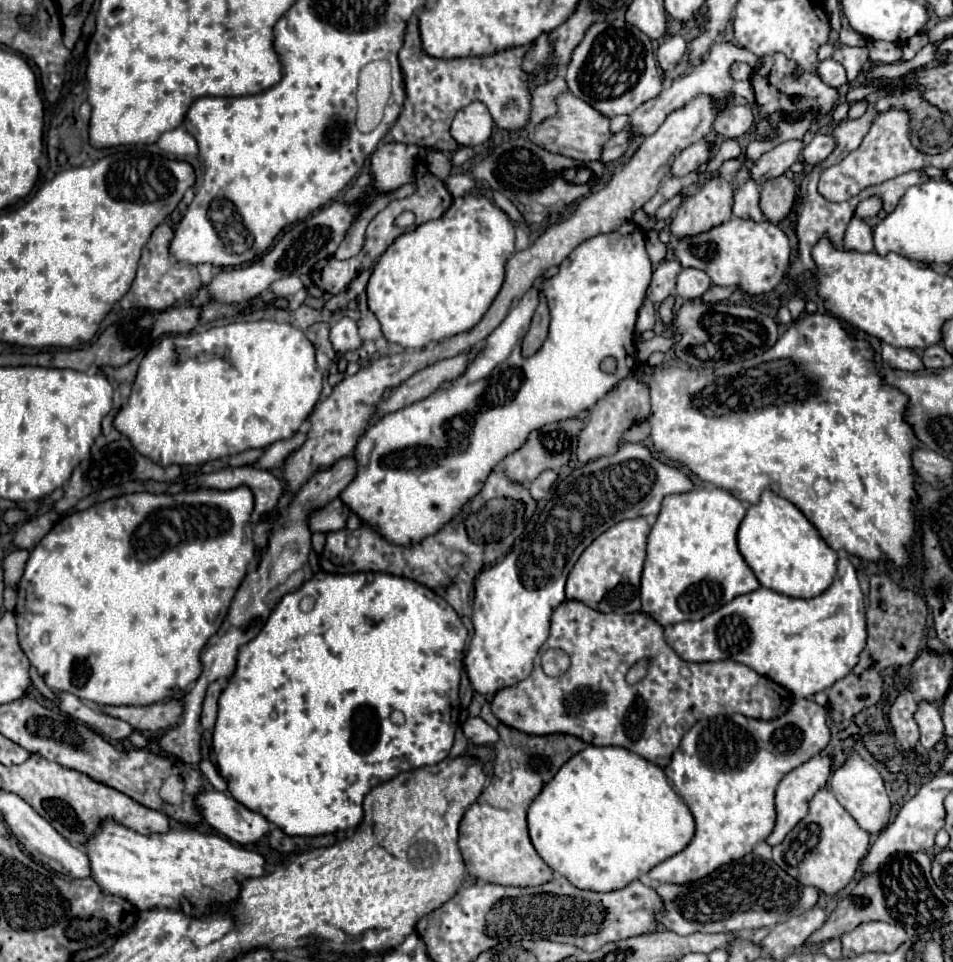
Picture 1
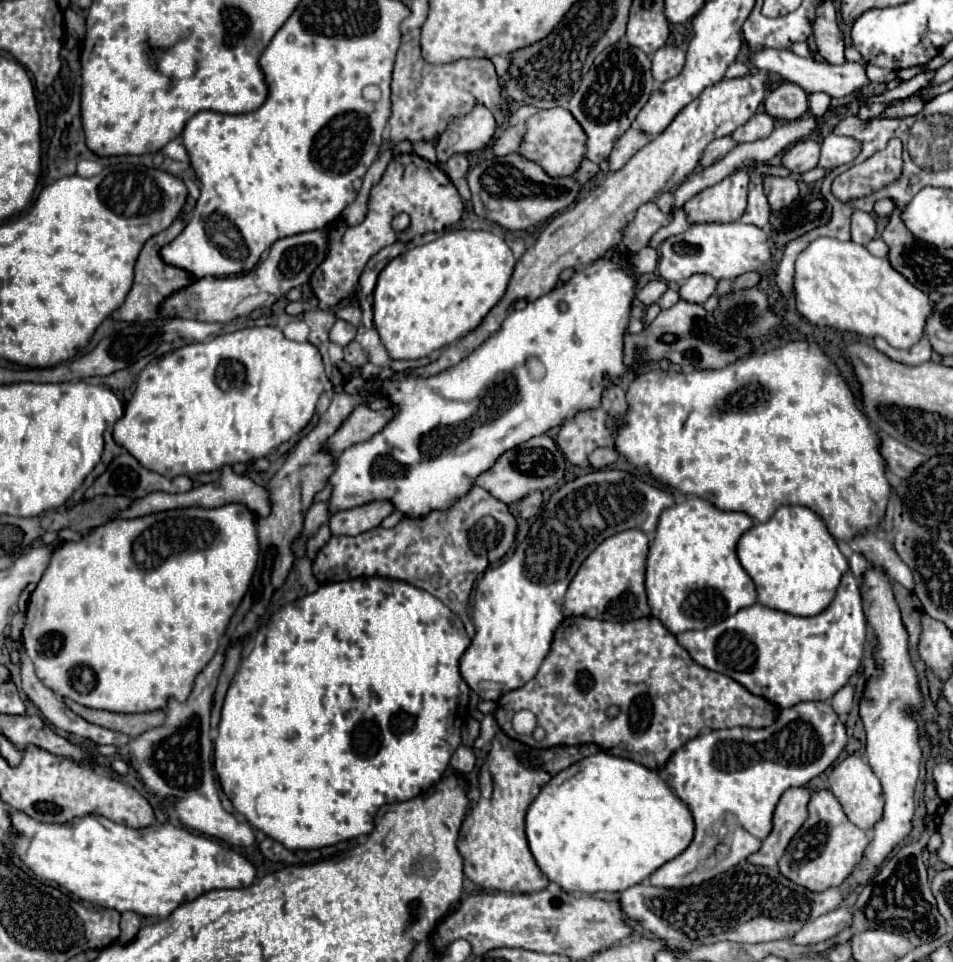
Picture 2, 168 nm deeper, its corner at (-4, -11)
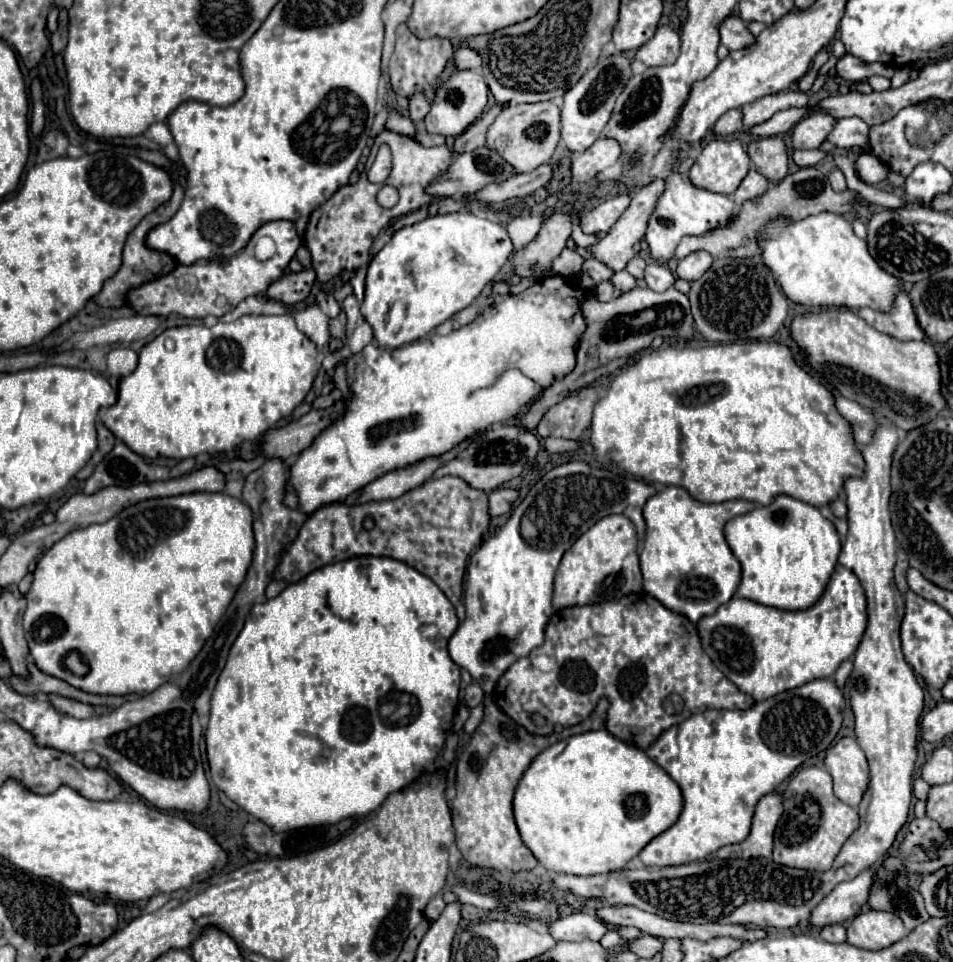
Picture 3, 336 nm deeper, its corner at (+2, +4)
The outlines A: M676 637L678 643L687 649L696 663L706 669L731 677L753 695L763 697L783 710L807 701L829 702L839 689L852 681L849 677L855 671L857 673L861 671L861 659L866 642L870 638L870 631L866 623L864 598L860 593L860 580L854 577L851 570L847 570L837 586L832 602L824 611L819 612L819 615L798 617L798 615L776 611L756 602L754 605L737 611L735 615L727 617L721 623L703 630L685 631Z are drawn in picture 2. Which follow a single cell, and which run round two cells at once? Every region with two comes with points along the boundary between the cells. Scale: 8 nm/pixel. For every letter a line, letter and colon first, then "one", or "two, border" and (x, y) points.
A: one

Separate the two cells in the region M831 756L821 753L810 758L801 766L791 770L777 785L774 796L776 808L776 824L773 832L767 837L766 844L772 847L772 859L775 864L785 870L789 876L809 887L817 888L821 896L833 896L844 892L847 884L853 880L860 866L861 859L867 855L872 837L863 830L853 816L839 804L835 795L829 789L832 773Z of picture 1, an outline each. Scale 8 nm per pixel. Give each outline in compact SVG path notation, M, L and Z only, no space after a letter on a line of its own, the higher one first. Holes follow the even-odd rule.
M821 753L810 758L808 762L804 762L801 766L797 766L791 770L787 776L781 779L777 785L776 794L774 796L776 808L776 824L773 832L767 837L766 844L770 847L780 844L785 836L791 832L792 828L808 814L809 802L820 788L829 786L830 776L832 773L831 756L821 755Z
M829 786L820 788L809 802L808 814L804 816L795 828L785 836L780 844L772 846L772 859L775 864L785 870L789 876L809 887L817 888L821 896L833 896L844 892L847 884L853 880L860 866L861 859L867 855L872 837L863 830L853 816L839 804Z

